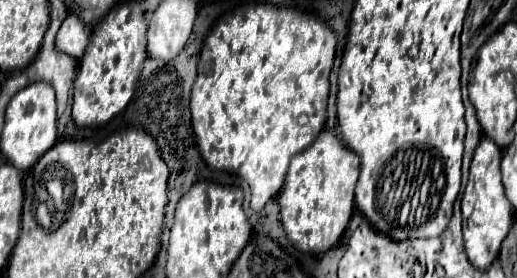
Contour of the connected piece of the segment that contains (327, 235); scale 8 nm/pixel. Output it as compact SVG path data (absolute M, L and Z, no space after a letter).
M322 131L310 147L290 161L286 183L278 193L278 205L282 229L298 251L322 255L340 241L354 211L354 187L358 173L358 155L350 151L332 131Z

